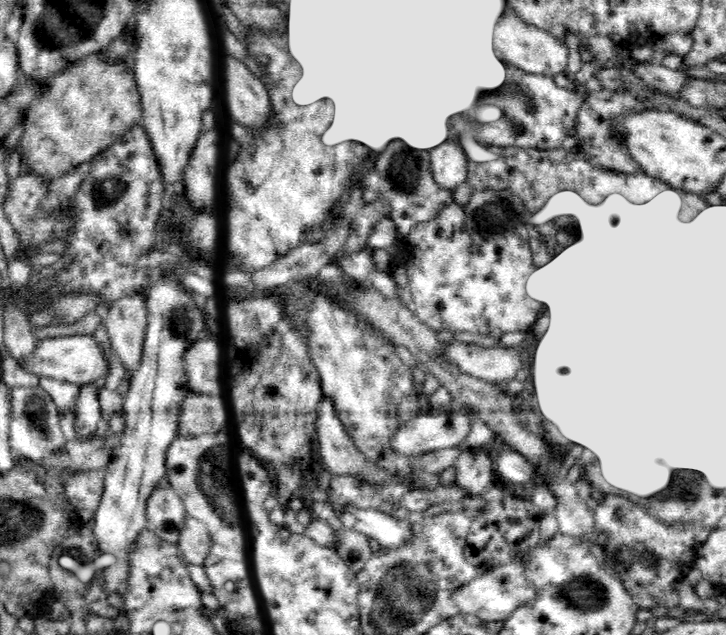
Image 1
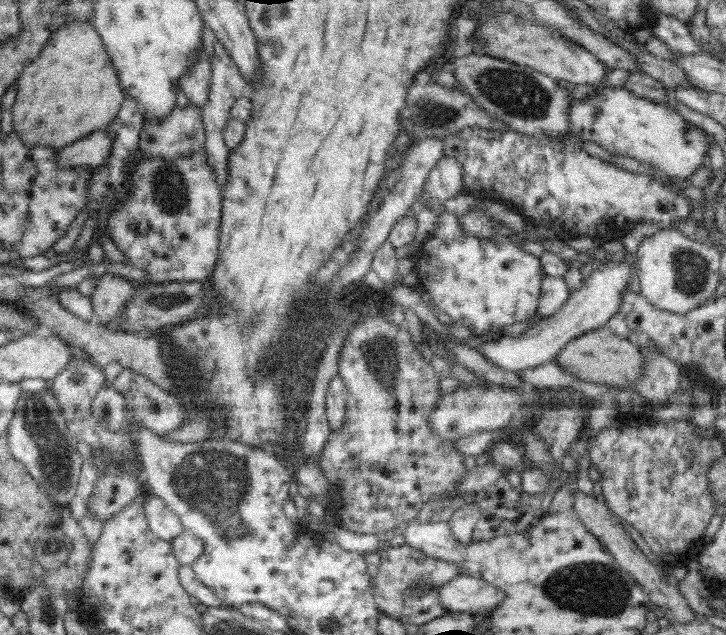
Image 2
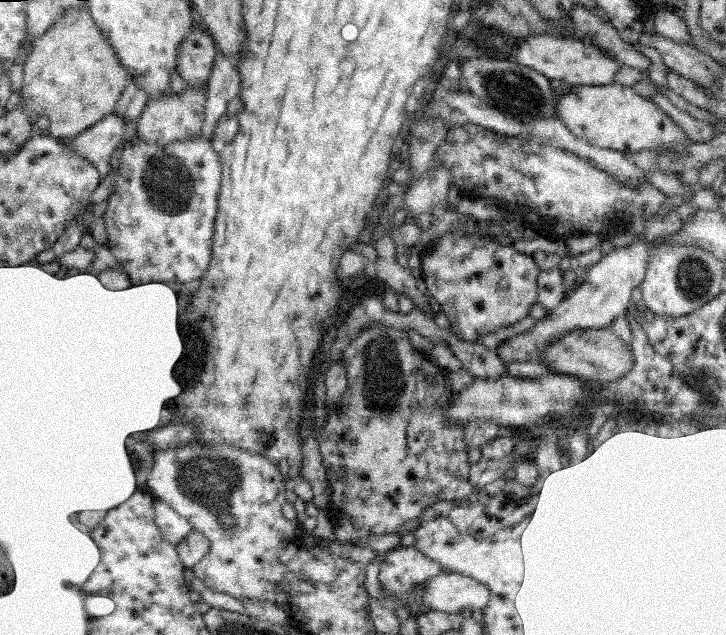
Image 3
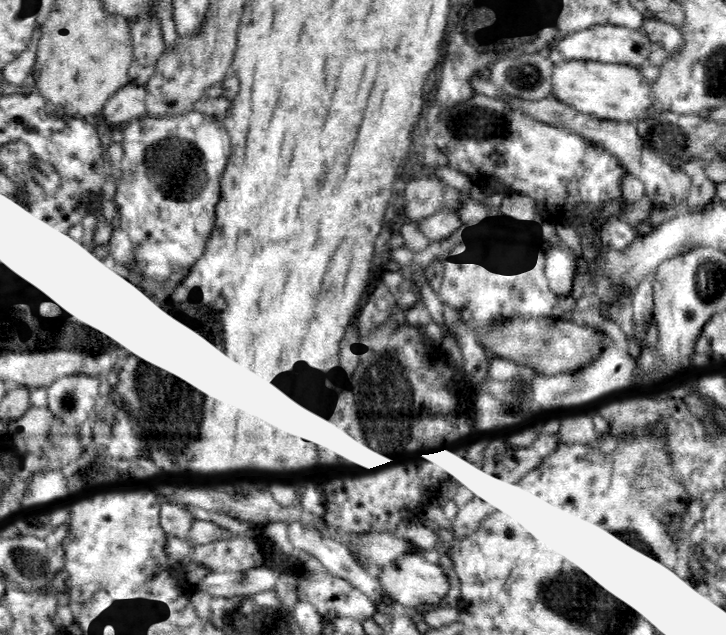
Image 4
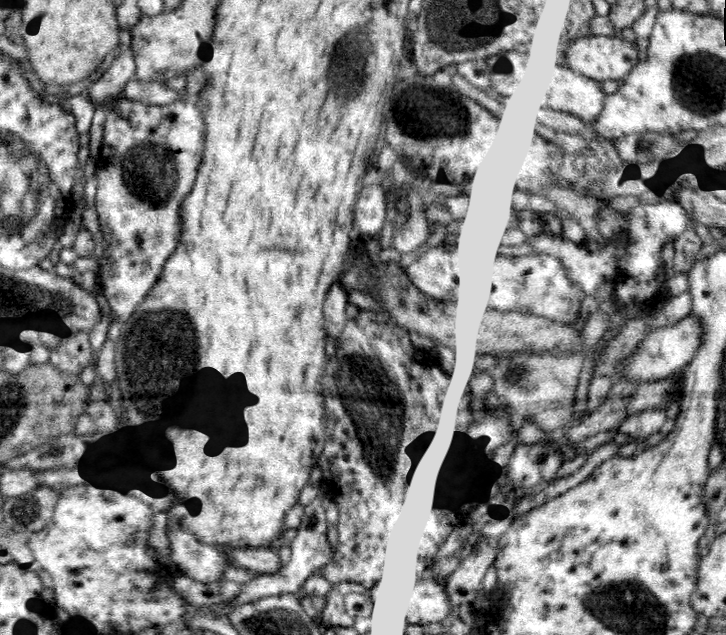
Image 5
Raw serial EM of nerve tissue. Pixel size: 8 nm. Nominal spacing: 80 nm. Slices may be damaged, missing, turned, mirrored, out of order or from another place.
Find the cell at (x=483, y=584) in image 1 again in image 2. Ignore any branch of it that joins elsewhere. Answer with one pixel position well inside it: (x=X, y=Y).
(x=468, y=594)

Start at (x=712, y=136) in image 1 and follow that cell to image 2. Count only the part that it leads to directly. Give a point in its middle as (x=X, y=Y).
(x=615, y=118)

